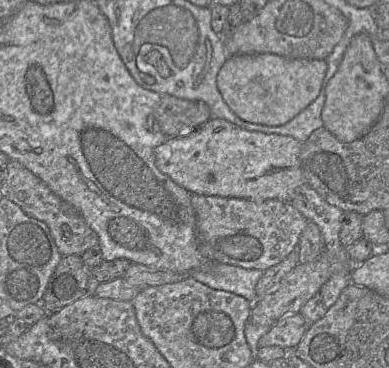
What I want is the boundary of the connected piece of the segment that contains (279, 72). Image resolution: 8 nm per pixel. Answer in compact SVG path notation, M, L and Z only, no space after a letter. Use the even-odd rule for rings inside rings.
M271 53L230 56L217 75L217 87L230 109L244 121L284 125L318 96L327 71L325 59L291 59Z

